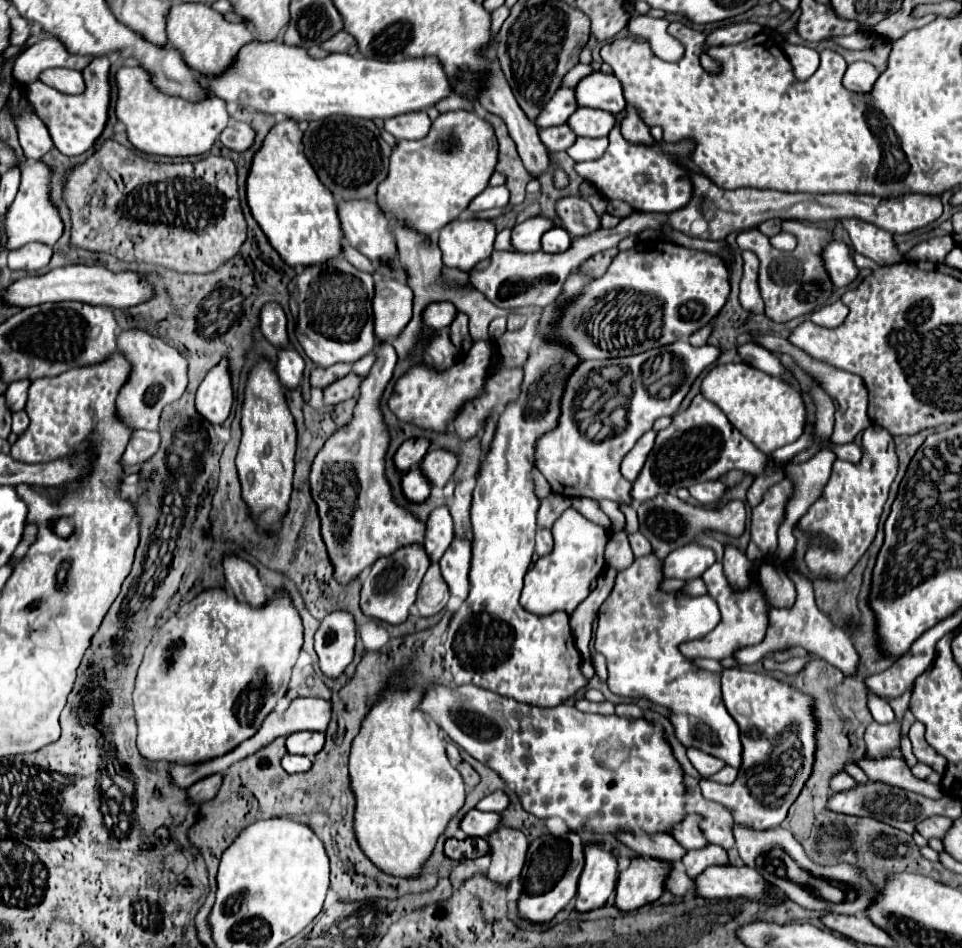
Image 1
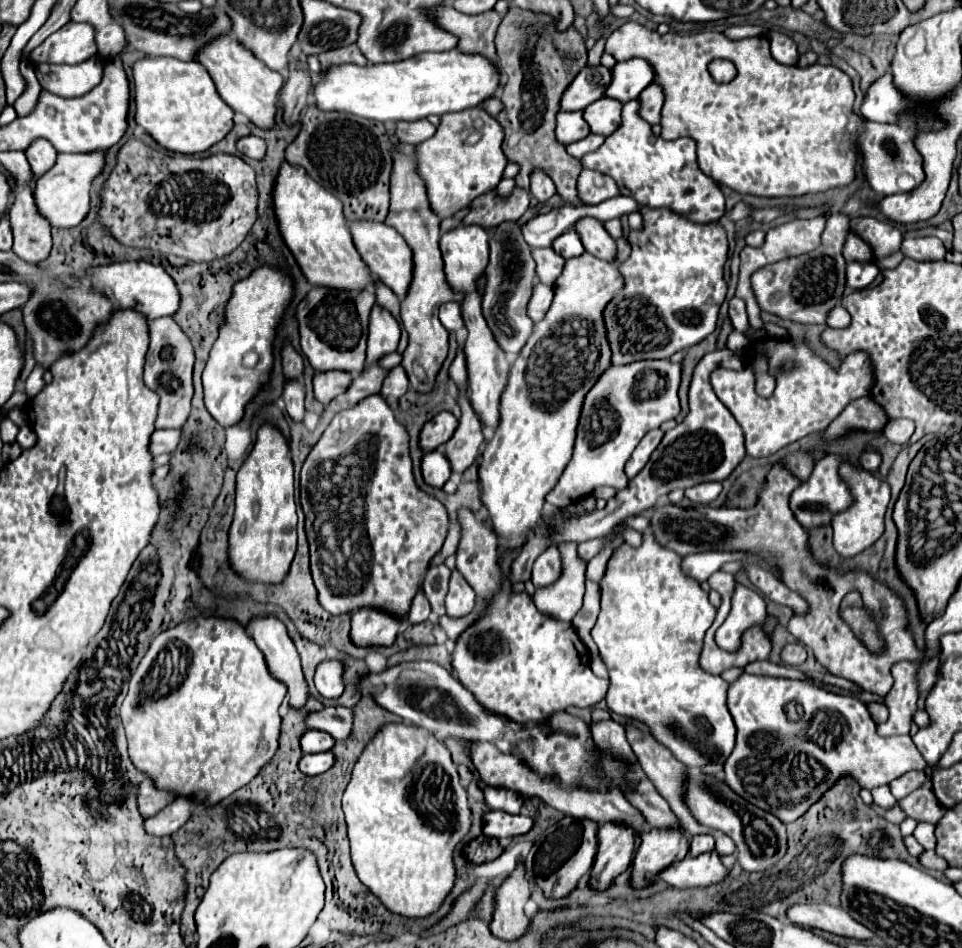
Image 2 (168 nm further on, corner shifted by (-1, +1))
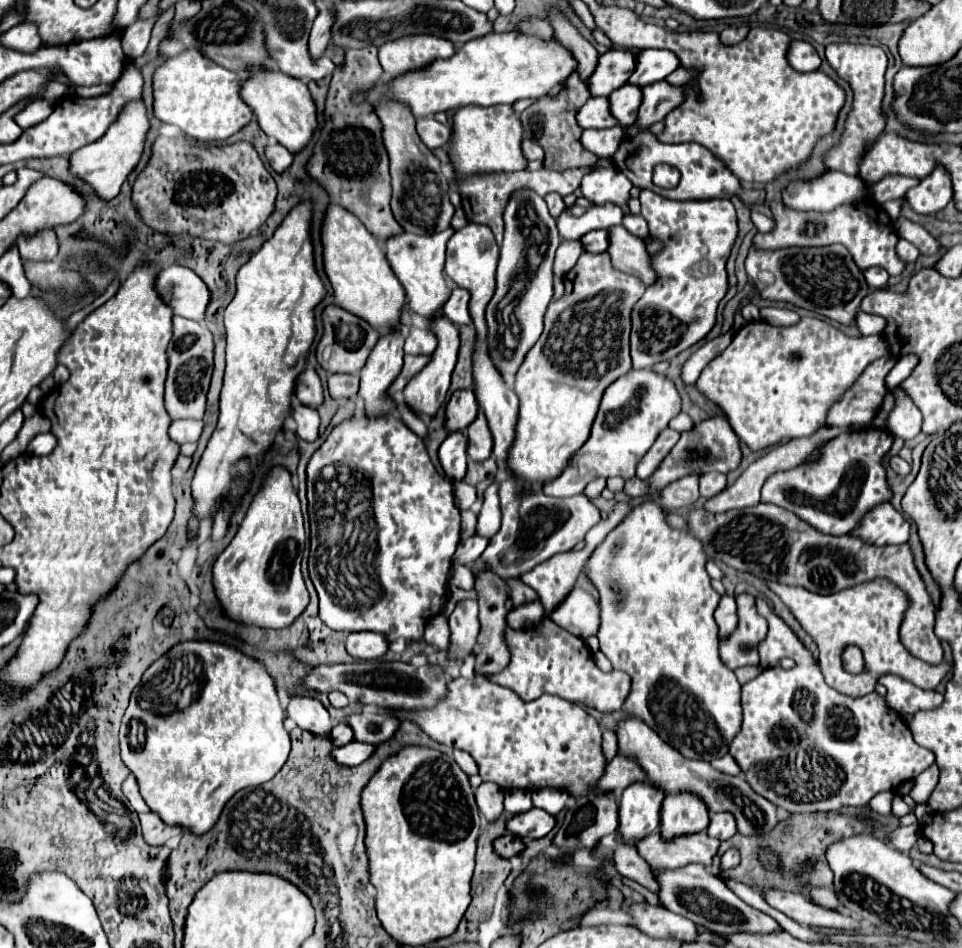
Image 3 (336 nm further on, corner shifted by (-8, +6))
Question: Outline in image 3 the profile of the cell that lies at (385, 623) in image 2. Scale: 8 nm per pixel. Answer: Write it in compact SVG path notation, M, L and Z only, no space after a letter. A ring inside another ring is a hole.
M349 633L345 639L345 649L357 661L373 661L373 659L381 659L387 653L389 643L385 643L381 635Z

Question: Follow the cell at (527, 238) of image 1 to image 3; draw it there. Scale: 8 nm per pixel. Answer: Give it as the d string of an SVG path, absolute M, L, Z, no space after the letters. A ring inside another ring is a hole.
M581 197L573 207L563 211L561 219L557 219L557 229L563 239L581 239L593 229L609 229L621 224L623 217L622 210L615 204L595 205Z

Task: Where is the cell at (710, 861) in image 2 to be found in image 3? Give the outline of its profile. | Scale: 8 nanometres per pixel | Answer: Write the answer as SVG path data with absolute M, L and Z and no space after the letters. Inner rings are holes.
M659 831L639 839L637 843L639 855L653 867L683 867L685 863L703 863L705 867L711 865L713 855L719 849L719 841L711 839L705 831L679 835L673 839L663 839Z

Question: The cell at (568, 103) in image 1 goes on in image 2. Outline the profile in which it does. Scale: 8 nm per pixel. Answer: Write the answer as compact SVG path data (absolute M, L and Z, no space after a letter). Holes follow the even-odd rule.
M586 66L580 74L568 84L560 98L560 112L584 110L594 100L602 98L602 88L610 84L610 70L604 66Z

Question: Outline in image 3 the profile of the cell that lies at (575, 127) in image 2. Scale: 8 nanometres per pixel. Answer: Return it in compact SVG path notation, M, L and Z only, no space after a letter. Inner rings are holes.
M591 97L577 113L577 123L583 129L605 129L605 127L615 127L617 119L609 111L607 97Z

